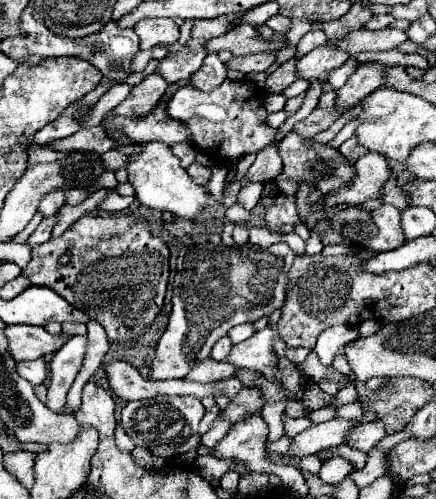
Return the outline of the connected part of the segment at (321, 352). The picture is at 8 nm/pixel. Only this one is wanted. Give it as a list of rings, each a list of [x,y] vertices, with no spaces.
[[[340,325],[340,327],[330,327],[324,333],[320,333],[318,343],[314,347],[316,355],[320,357],[320,363],[330,367],[334,355],[348,343],[358,339],[358,327],[350,327],[350,325]]]

